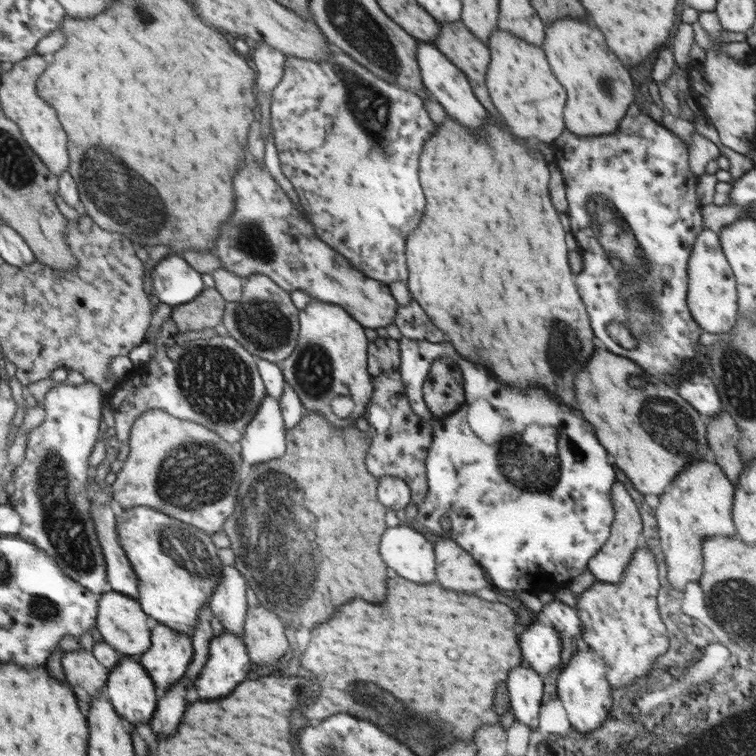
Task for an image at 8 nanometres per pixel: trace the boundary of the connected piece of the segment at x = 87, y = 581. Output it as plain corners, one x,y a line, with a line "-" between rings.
87,381
85,384
75,386
72,384
67,384
66,382
61,382
56,387
53,387
44,398
45,404
47,404
47,414
45,420
37,427
31,430
30,437
28,438
28,443
26,446
26,457
24,462
16,468
14,474
14,493
9,497
9,504
11,504
14,509
22,516
22,526
19,535
21,538
27,539
31,543
36,543
38,547
43,549
49,556
52,556
62,567
64,571
71,577
80,582
83,586
88,587
89,590
97,594
101,594
104,590
107,590
107,566
105,566
105,554
103,554
103,548
101,548
99,531
96,529
95,518
92,517
92,503
87,497
87,488
89,488
89,482
87,480
91,479
93,476
93,467
89,466
89,456
97,444
97,438
99,438
99,430
101,430
101,410
103,410
103,394
104,388

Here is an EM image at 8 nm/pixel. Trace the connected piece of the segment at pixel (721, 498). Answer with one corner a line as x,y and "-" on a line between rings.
711,460
691,462
681,474
677,474
677,482
671,484
673,486
664,490
665,494
658,496
654,517
666,562
666,579
673,588
683,592
687,582
697,581
702,575
702,540
735,535
734,522
731,522
731,494
734,492
731,481
727,482
727,476
720,466
711,464

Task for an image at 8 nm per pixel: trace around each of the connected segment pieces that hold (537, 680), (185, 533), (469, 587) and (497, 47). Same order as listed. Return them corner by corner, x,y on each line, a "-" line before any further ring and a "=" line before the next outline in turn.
527,664
517,666
517,670
509,674
509,710
514,720
525,724
529,730
538,726
542,688
542,678
=
148,506
124,509
116,519
121,546
125,549
138,578
139,601
144,611
161,624
190,635
194,634
200,622
200,612
205,605
210,604
216,586
223,577
225,566
219,559
219,550
213,544
211,534
=
446,532
437,535
437,541
432,544
432,547
434,548
435,576
441,586
445,586
447,590
457,590
457,592
475,592
475,590
481,590
487,586
487,580
483,578
482,567
475,564
476,559
453,539
450,539
=
499,29
489,36
486,46
491,52
487,70
489,98
493,106
497,106
497,112
505,126
509,126
509,130
513,130
513,134
519,138
537,136
541,142
555,140
565,128
565,92
551,74
542,47
533,46
532,43

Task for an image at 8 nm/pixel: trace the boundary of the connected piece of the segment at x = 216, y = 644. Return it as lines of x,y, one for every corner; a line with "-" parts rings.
223,630
209,645
210,655
197,680
201,698
229,696
249,674
254,662
243,636

